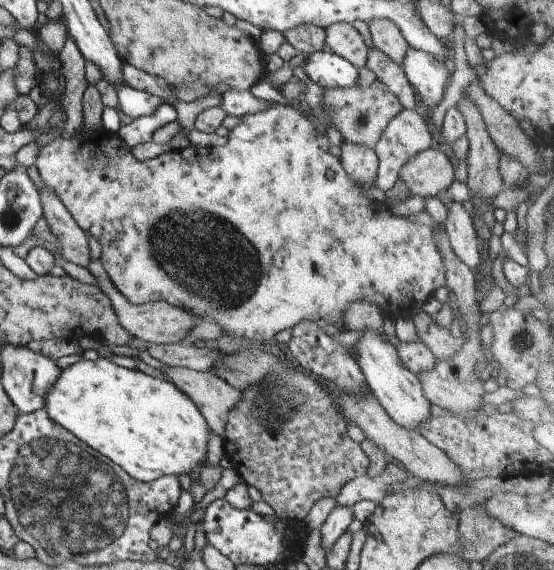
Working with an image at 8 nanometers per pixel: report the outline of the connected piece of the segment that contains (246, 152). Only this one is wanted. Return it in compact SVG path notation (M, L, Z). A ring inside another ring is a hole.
M273 104L265 110L242 115L238 123L228 132L228 136L221 145L214 148L198 147L189 145L182 150L163 152L153 159L135 160L131 156L130 149L118 137L116 133L105 132L105 130L87 134L82 129L73 138L61 138L59 135L54 141L44 141L39 156L35 159L35 168L43 182L53 196L69 212L75 224L83 230L85 234L93 236L101 244L101 266L105 274L109 277L113 286L119 294L131 302L131 304L145 304L148 302L167 302L171 306L187 310L193 314L197 321L207 320L214 322L225 332L227 336L240 337L244 341L255 340L257 343L273 338L277 332L285 328L293 328L301 321L321 322L322 324L338 325L340 330L346 331L345 322L341 318L341 312L347 308L347 304L355 300L365 300L373 306L377 306L383 315L390 315L391 320L396 321L397 317L413 317L422 314L421 307L425 300L433 295L433 292L441 286L446 286L443 261L435 246L435 224L436 222L424 210L414 214L413 222L406 220L405 217L395 217L383 203L368 199L364 192L373 187L387 192L398 179L401 166L415 154L419 154L423 149L429 148L431 136L429 129L415 110L401 109L385 126L381 132L375 146L377 155L377 170L373 184L365 186L361 182L353 182L341 166L340 160L328 152L330 142L313 124L307 119L305 114L291 105Z

